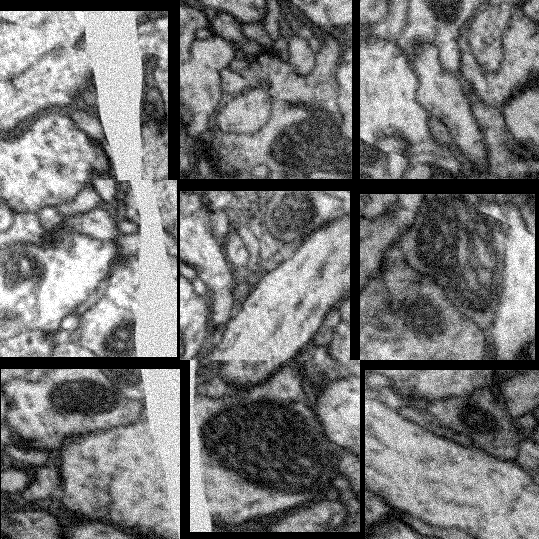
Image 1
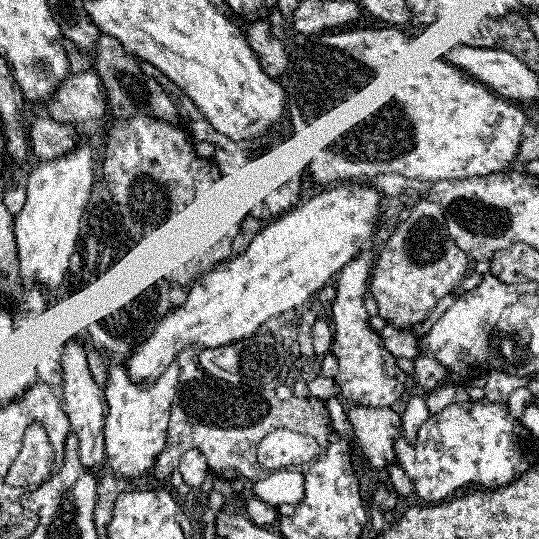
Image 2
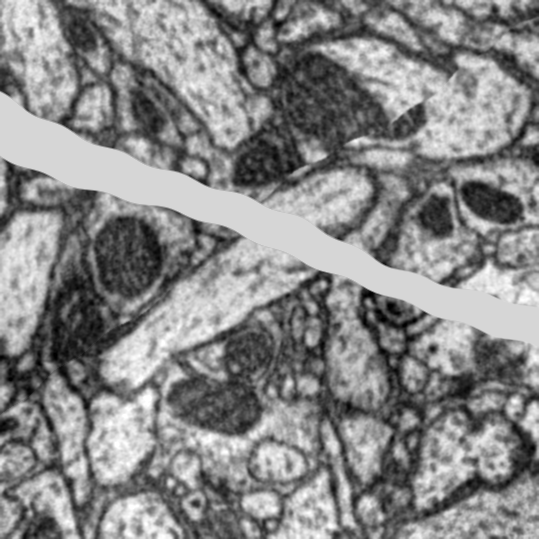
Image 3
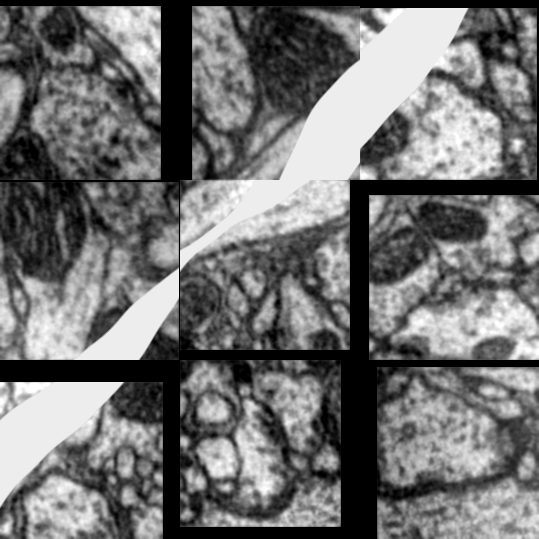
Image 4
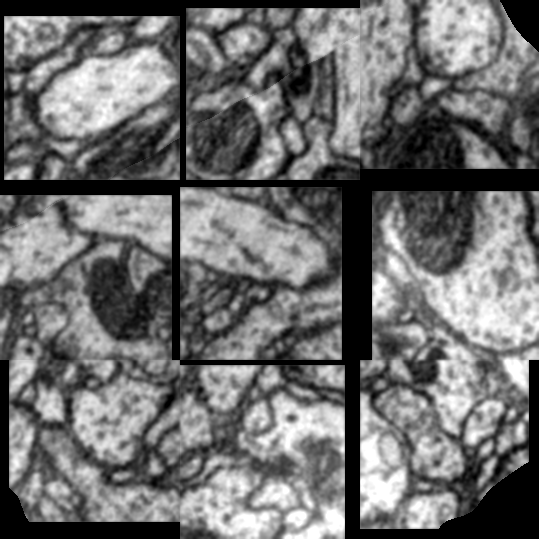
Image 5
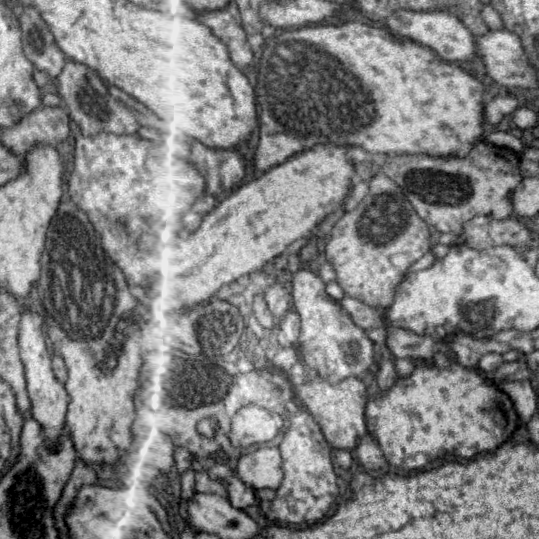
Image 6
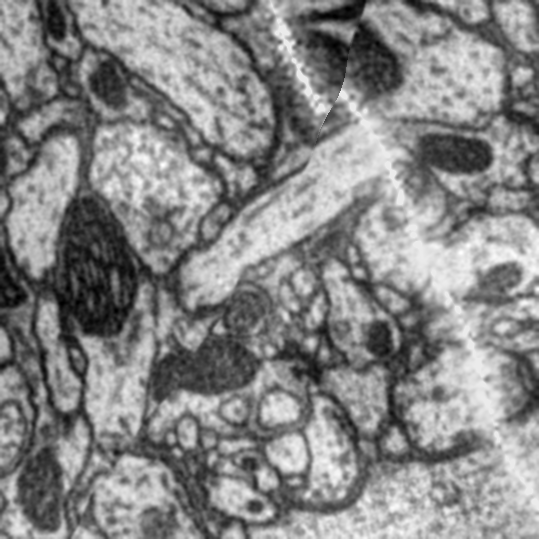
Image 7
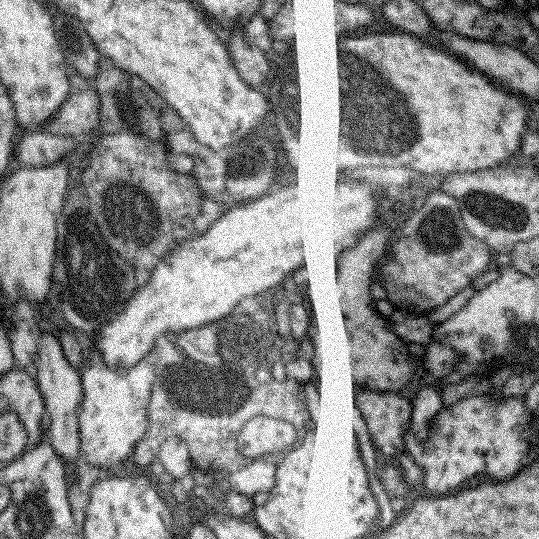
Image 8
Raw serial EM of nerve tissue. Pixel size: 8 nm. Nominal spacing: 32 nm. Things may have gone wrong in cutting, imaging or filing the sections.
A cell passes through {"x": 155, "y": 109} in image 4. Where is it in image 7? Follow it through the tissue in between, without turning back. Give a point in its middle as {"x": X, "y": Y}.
{"x": 203, "y": 155}

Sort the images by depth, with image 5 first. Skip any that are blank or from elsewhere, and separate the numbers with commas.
5, 3, 8, 2, 1, 6, 7, 4

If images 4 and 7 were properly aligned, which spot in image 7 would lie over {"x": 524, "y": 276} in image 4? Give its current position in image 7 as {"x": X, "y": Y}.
{"x": 531, "y": 197}

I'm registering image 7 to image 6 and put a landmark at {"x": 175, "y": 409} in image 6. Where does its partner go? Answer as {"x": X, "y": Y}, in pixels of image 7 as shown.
{"x": 203, "y": 392}

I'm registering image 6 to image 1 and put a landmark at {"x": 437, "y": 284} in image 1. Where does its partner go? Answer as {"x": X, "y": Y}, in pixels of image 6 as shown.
{"x": 103, "y": 251}

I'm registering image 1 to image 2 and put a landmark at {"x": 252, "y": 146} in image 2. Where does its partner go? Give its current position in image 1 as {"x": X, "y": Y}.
{"x": 335, "y": 375}

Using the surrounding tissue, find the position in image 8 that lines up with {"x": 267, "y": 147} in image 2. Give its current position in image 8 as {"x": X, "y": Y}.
{"x": 251, "y": 157}

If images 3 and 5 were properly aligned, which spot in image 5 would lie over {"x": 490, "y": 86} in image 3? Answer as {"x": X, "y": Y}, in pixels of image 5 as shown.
{"x": 521, "y": 303}

